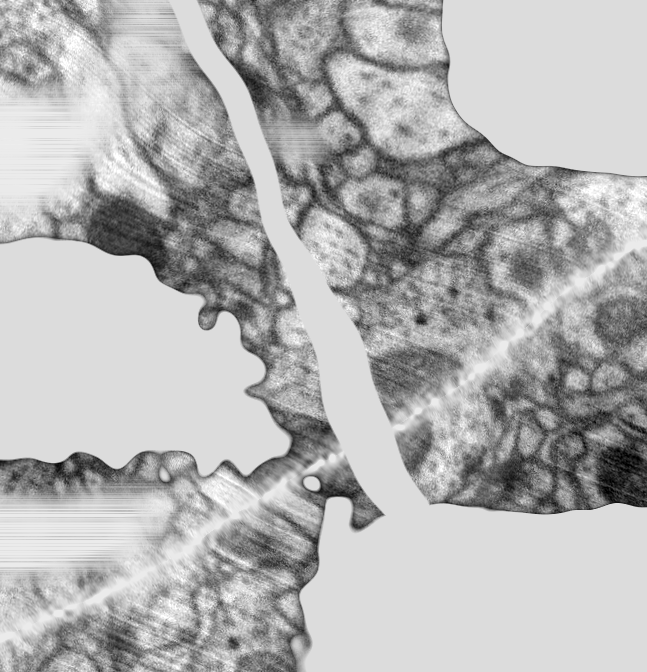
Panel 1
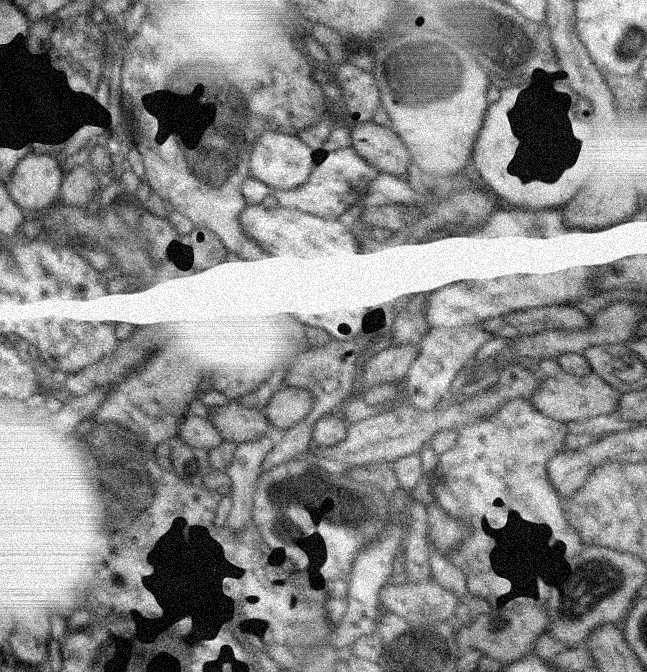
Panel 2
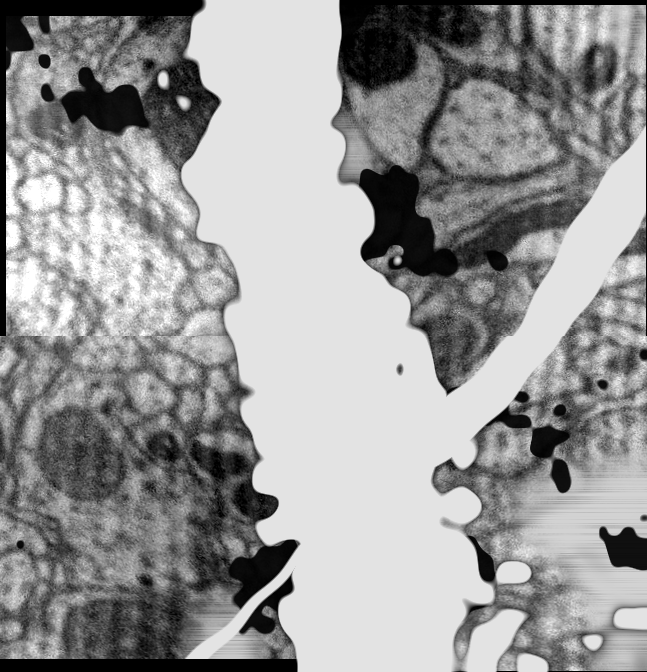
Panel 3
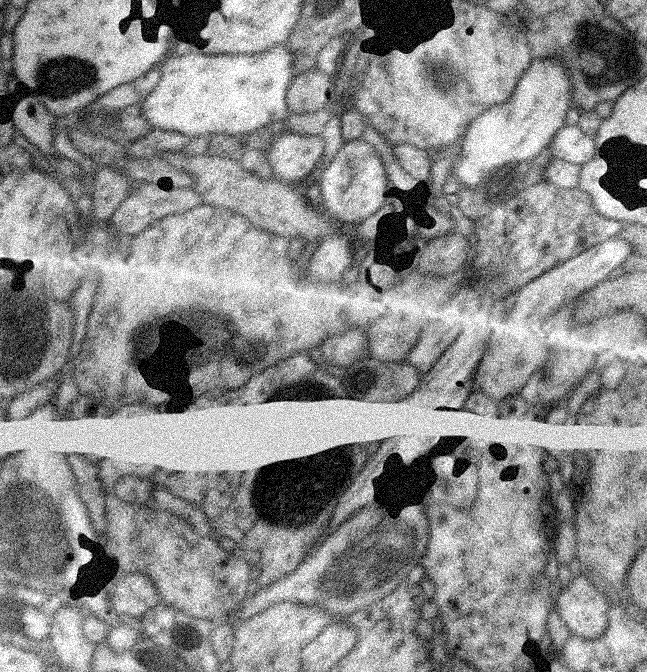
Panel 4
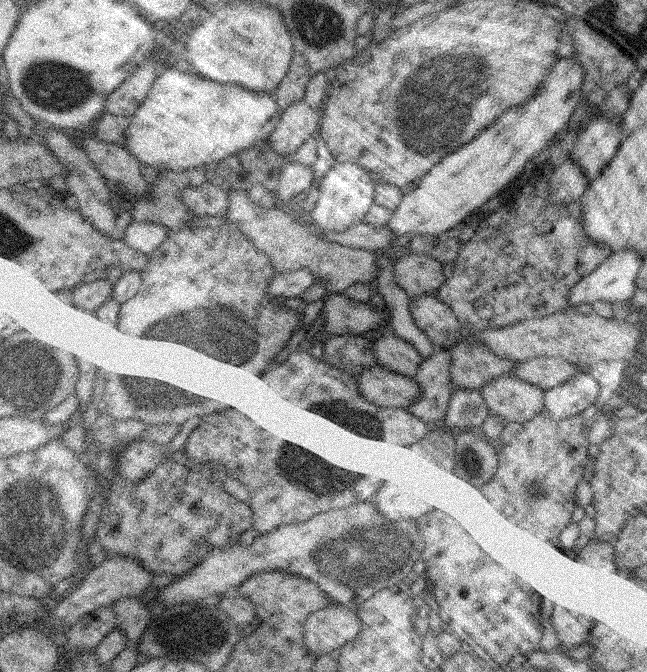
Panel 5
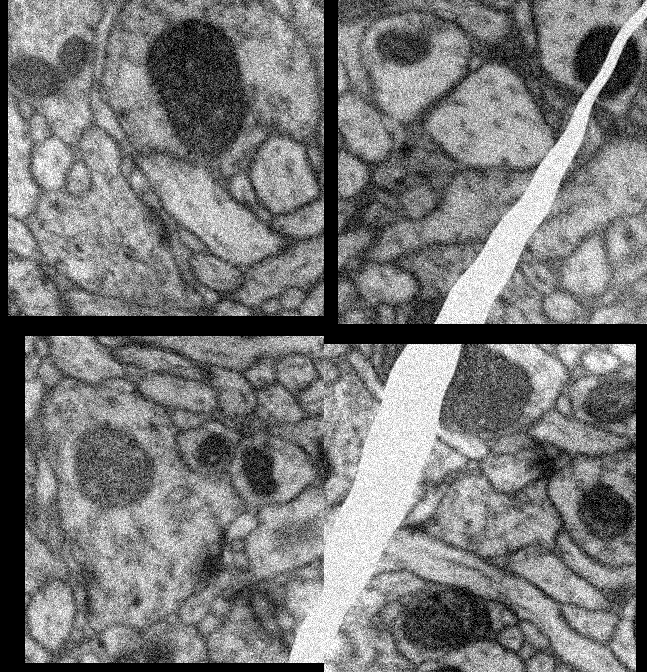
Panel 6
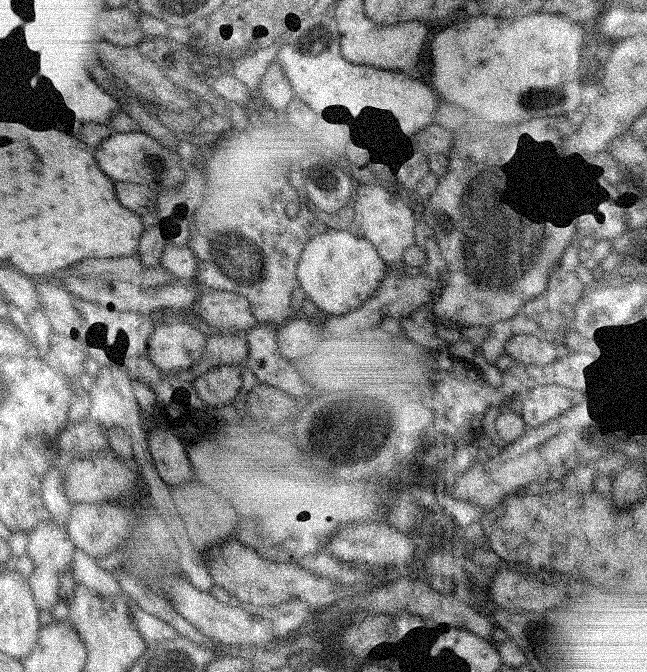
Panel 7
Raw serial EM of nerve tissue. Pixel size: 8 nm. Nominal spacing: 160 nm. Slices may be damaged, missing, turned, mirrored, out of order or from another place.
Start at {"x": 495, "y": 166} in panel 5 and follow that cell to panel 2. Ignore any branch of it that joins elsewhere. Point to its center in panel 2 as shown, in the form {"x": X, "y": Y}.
{"x": 301, "y": 241}

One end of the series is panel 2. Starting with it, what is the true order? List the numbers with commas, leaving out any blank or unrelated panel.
2, 3, 6, 5, 4, 1, 7

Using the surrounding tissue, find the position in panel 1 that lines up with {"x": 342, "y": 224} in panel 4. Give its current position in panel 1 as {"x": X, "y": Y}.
{"x": 338, "y": 275}

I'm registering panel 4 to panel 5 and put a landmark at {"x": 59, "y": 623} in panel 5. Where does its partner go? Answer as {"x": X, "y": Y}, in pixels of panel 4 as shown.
{"x": 66, "y": 632}

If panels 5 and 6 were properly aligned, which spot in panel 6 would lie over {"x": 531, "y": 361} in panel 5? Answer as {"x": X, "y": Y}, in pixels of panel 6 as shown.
{"x": 129, "y": 347}

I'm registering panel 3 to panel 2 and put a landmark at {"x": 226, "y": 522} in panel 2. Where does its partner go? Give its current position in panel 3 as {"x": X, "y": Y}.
{"x": 208, "y": 497}

